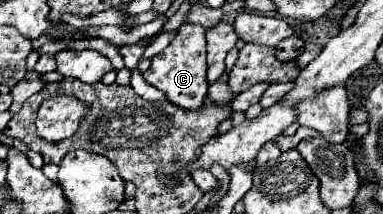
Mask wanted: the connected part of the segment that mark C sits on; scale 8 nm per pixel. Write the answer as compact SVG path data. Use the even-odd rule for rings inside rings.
M183 24L177 30L177 36L173 38L173 42L151 60L151 68L143 74L143 78L151 86L161 90L173 104L187 108L187 110L199 108L199 106L203 106L207 88L209 88L205 54L207 54L205 28L201 24Z

